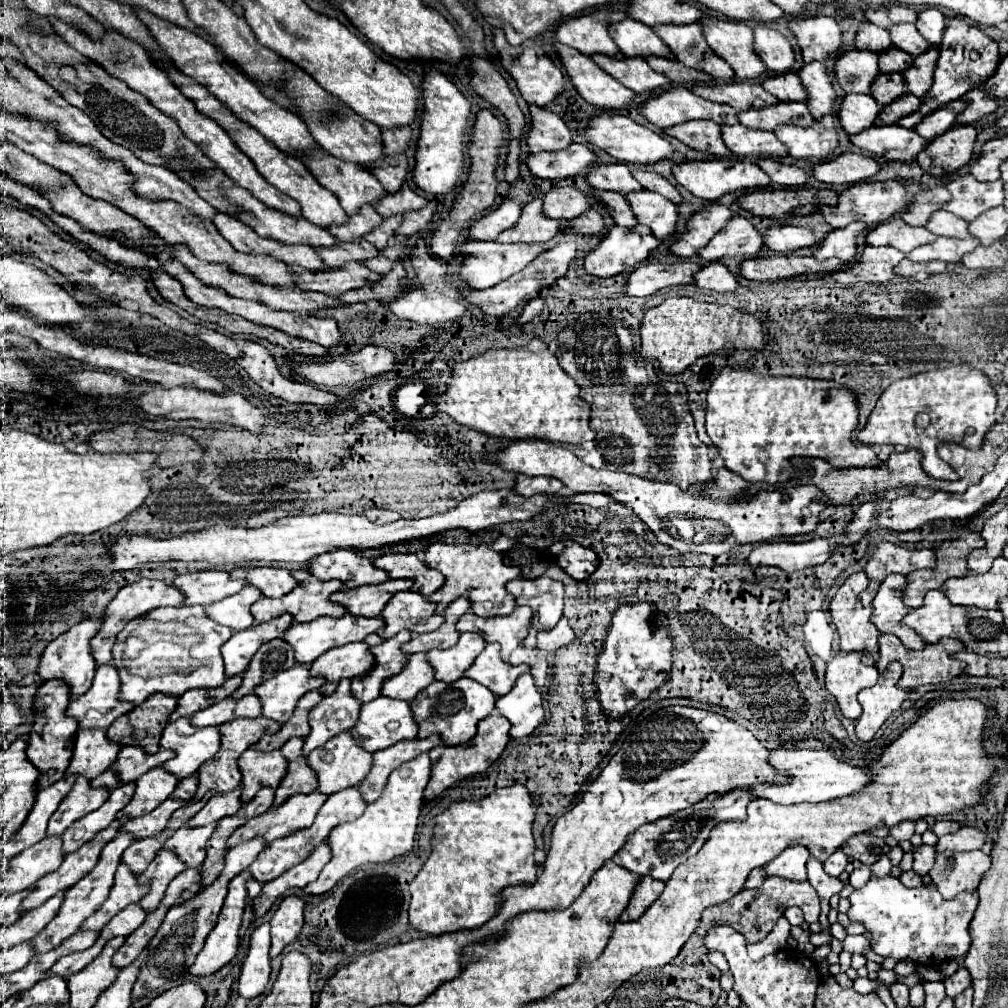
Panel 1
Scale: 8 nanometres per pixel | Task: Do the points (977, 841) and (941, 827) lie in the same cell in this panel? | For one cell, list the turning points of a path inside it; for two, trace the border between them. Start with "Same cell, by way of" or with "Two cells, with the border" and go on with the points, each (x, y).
Two cells, with the border (938, 838), (941, 838), (943, 835), (948, 835), (949, 833), (954, 833), (962, 827)

